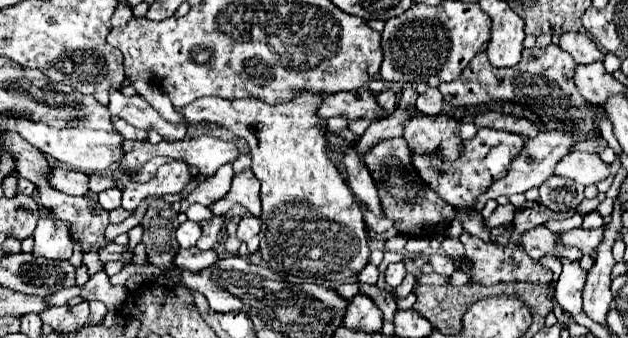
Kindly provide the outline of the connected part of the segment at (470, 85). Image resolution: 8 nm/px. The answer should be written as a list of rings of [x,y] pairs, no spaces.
[[[549,44],[545,48],[525,48],[523,50],[523,56],[521,56],[521,62],[513,68],[493,68],[487,60],[487,52],[481,50],[465,68],[465,72],[449,82],[449,84],[441,84],[439,90],[445,98],[445,102],[449,102],[451,106],[457,106],[457,108],[469,108],[469,106],[477,106],[477,104],[487,104],[487,102],[493,102],[493,100],[509,100],[509,102],[519,102],[519,104],[525,104],[529,106],[537,116],[539,120],[545,124],[545,130],[553,130],[553,128],[561,128],[565,126],[567,130],[573,130],[577,132],[581,138],[593,138],[599,134],[599,128],[597,128],[597,122],[595,118],[591,116],[591,112],[587,110],[587,102],[581,98],[581,94],[577,92],[575,84],[573,84],[573,68],[575,68],[575,60],[557,44]]]

